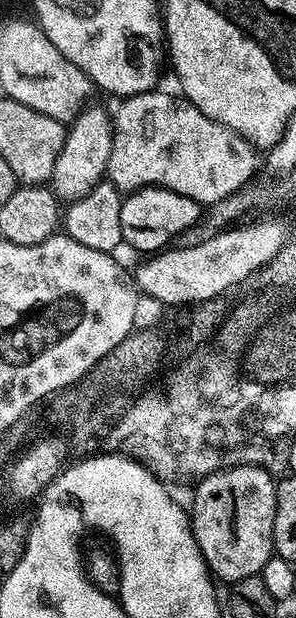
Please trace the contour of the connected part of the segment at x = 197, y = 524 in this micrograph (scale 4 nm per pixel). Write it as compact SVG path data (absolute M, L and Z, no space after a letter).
M234 466L213 472L208 478L200 478L194 487L195 499L189 505L191 531L199 545L201 556L207 562L208 570L220 583L240 582L245 580L245 576L262 574L265 564L275 554L273 516L276 485L276 479L268 470L262 470L259 466Z

